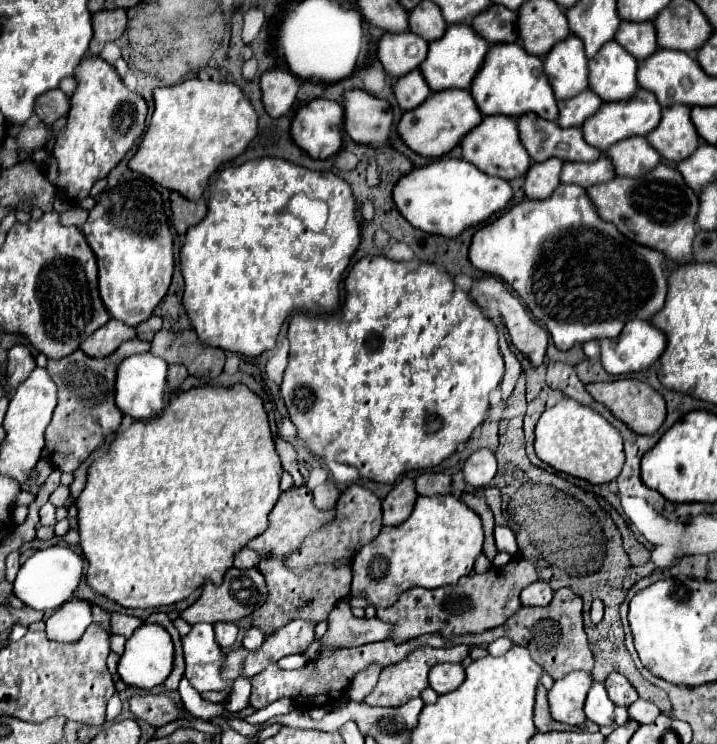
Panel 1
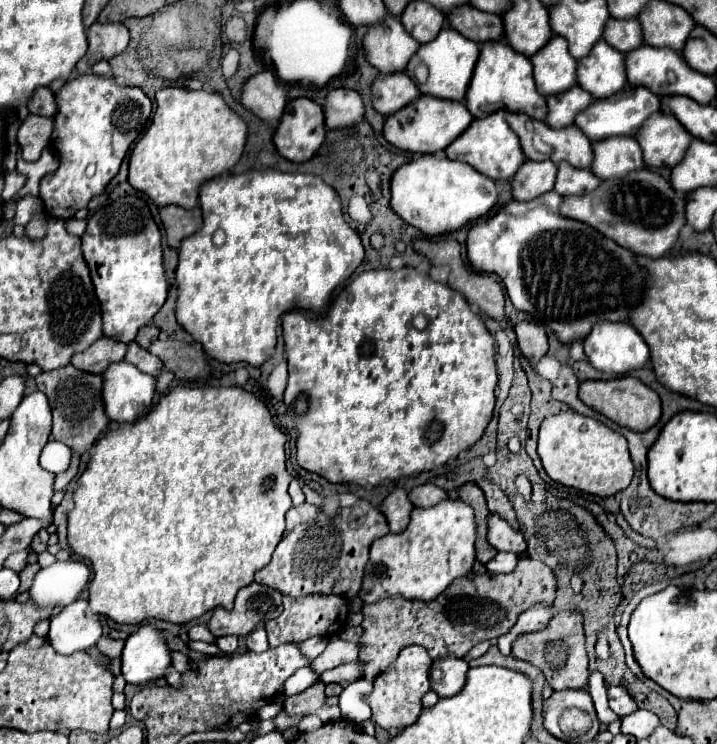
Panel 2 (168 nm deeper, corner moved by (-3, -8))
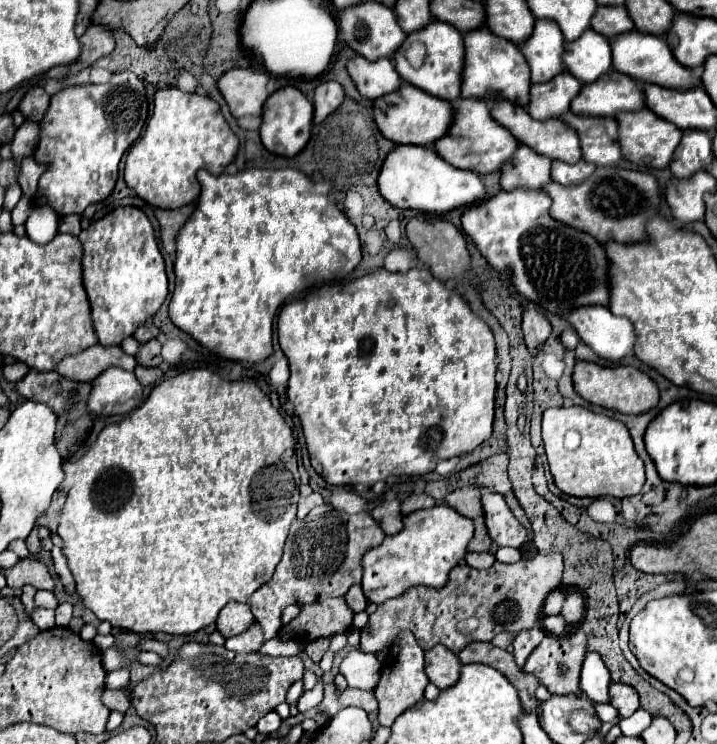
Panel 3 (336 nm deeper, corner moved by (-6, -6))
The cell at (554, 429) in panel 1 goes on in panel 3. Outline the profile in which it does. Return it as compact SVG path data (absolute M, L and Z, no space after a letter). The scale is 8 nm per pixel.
M574 404L548 408L542 416L542 440L554 484L564 494L626 498L638 494L644 484L644 462L634 450L628 428L618 420Z

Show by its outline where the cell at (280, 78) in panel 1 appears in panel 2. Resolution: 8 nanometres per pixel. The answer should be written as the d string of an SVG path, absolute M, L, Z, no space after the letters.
M263 70L243 82L241 104L261 120L277 122L287 104L285 84L269 70Z

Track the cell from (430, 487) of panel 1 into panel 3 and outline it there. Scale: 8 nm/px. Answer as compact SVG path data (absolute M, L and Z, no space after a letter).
M412 494L410 498L406 498L402 502L402 512L404 514L410 514L414 510L420 510L420 508L432 508L436 504L436 500L428 494Z

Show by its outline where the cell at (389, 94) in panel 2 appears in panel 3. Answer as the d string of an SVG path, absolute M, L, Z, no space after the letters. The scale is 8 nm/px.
M356 56L348 62L348 72L358 86L358 92L368 100L396 92L402 86L402 78L394 70L390 58L386 58L386 62L366 62L366 58Z

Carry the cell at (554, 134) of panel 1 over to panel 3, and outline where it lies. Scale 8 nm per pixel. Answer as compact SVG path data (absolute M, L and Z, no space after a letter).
M498 100L494 102L492 106L492 114L494 114L494 120L498 120L504 128L508 128L516 140L528 148L532 148L534 152L546 156L546 158L552 158L552 160L562 160L562 162L568 162L568 164L574 164L574 162L580 162L582 160L582 148L580 148L580 138L578 138L578 132L568 126L566 122L558 120L558 118L550 118L550 122L538 122L534 120L526 108L522 106L514 106L512 102L508 100Z

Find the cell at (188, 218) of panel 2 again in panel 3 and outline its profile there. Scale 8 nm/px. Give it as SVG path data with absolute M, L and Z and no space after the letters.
M184 206L184 208L176 208L176 210L156 210L156 218L160 222L162 248L168 254L176 252L176 236L180 232L180 228L188 222L192 212L194 212L194 206Z

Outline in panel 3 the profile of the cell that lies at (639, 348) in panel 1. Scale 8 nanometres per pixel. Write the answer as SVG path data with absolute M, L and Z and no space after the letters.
M586 306L586 310L576 310L574 314L568 316L568 322L574 326L580 340L584 344L588 344L596 352L596 356L600 356L604 360L618 362L618 360L634 354L636 332L634 332L632 322L622 316L614 316L610 310L602 310L602 306Z

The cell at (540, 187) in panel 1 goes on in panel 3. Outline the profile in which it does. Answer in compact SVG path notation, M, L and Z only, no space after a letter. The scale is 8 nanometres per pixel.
M520 146L514 158L502 168L502 190L542 190L548 182L552 182L552 160L534 154L528 146Z

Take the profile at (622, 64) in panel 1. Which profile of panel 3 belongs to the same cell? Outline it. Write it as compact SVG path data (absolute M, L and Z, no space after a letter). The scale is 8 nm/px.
M586 30L578 42L566 42L566 70L580 82L590 84L612 70L610 40L594 30Z

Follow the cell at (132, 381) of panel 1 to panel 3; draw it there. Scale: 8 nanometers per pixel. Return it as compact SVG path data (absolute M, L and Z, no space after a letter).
M108 368L94 382L90 392L90 412L98 416L130 414L144 402L144 386L134 372Z

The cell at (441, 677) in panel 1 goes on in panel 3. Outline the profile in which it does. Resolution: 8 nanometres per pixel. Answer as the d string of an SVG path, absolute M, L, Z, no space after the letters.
M434 646L426 652L426 674L430 682L436 684L440 690L446 690L458 682L460 668L460 658L446 646Z

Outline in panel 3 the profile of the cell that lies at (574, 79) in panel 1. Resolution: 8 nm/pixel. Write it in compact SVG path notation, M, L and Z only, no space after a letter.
M538 20L538 30L534 30L534 38L530 38L526 46L520 46L532 70L532 84L550 82L554 76L564 72L564 44L564 36L558 26L554 26L554 22Z

